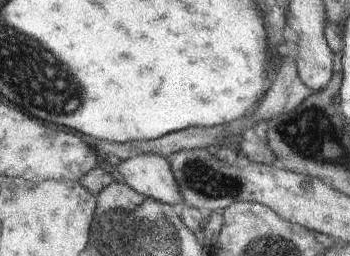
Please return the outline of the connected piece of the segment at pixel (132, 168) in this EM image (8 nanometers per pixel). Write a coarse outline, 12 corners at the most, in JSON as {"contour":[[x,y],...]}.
{"contour":[[143,154],[118,170],[137,193],[168,206],[184,197],[167,158]]}

